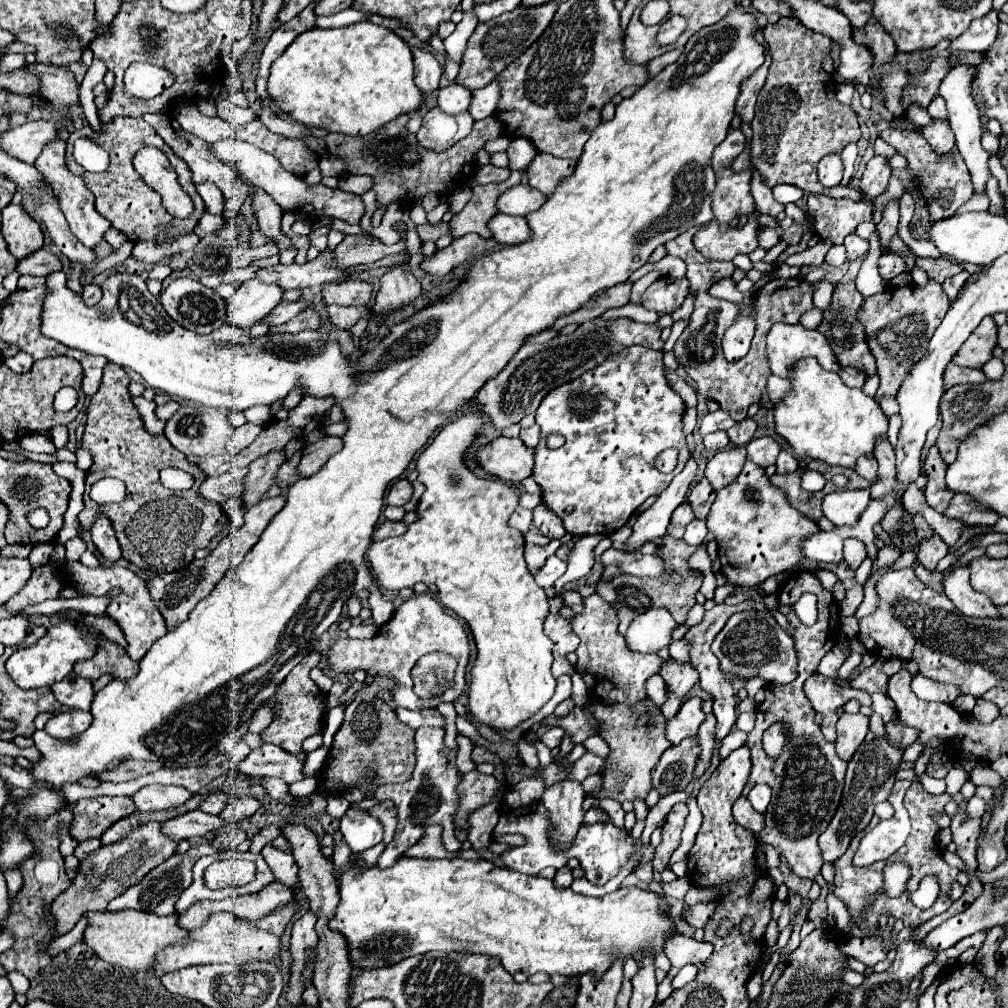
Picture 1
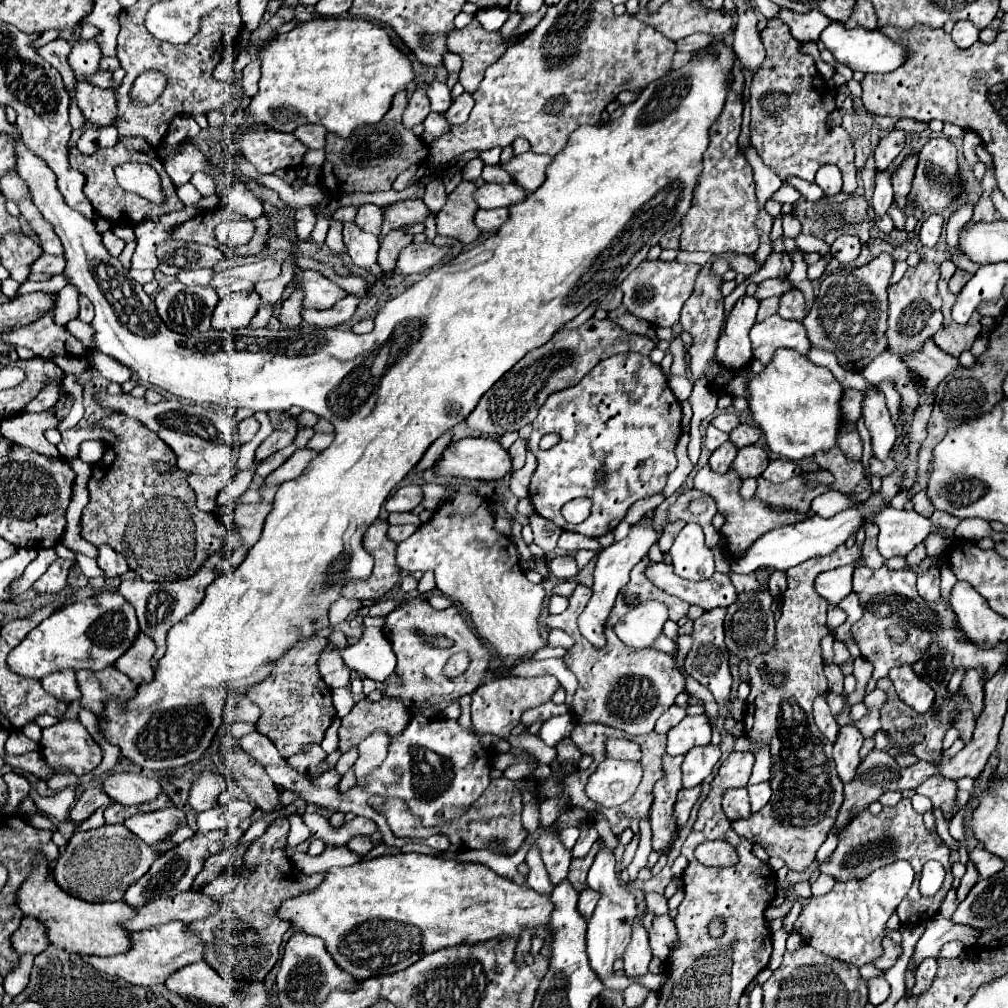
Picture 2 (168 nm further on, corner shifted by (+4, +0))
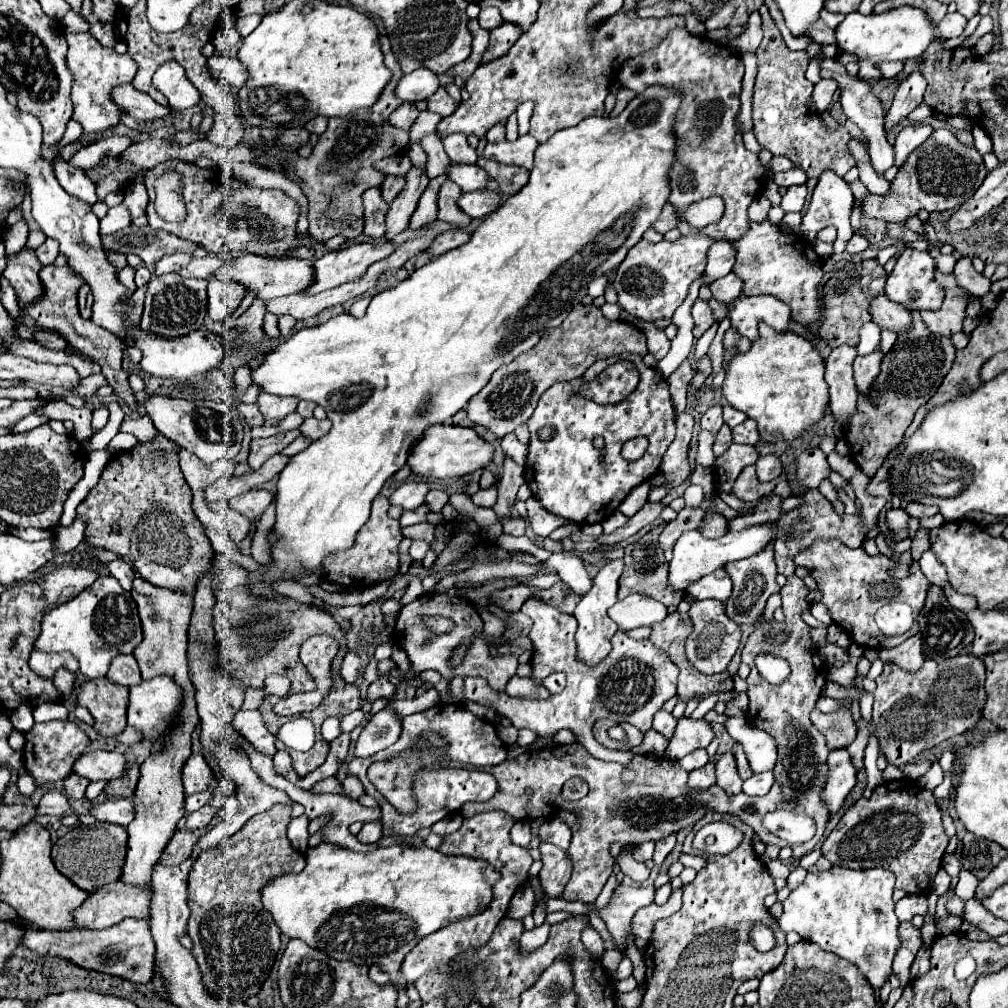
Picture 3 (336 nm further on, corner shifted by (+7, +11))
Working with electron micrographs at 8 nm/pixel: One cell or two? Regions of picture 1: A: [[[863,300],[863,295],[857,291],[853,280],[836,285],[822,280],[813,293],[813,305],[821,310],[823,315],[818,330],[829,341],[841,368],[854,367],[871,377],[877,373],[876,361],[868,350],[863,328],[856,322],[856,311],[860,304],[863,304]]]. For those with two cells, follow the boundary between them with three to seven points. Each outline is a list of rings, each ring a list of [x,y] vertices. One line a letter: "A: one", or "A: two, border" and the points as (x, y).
A: two, border (834, 285), (830, 303), (822, 311)

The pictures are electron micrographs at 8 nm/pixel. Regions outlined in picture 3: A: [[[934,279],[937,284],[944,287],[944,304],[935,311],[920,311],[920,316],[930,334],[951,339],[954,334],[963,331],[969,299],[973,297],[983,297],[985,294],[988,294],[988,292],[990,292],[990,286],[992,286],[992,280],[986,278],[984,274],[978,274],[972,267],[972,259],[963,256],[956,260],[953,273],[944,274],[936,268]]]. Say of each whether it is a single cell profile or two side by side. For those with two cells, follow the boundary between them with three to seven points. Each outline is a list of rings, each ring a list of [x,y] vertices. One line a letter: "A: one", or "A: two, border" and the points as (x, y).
A: two, border (953, 273), (952, 275), (957, 284), (970, 297)

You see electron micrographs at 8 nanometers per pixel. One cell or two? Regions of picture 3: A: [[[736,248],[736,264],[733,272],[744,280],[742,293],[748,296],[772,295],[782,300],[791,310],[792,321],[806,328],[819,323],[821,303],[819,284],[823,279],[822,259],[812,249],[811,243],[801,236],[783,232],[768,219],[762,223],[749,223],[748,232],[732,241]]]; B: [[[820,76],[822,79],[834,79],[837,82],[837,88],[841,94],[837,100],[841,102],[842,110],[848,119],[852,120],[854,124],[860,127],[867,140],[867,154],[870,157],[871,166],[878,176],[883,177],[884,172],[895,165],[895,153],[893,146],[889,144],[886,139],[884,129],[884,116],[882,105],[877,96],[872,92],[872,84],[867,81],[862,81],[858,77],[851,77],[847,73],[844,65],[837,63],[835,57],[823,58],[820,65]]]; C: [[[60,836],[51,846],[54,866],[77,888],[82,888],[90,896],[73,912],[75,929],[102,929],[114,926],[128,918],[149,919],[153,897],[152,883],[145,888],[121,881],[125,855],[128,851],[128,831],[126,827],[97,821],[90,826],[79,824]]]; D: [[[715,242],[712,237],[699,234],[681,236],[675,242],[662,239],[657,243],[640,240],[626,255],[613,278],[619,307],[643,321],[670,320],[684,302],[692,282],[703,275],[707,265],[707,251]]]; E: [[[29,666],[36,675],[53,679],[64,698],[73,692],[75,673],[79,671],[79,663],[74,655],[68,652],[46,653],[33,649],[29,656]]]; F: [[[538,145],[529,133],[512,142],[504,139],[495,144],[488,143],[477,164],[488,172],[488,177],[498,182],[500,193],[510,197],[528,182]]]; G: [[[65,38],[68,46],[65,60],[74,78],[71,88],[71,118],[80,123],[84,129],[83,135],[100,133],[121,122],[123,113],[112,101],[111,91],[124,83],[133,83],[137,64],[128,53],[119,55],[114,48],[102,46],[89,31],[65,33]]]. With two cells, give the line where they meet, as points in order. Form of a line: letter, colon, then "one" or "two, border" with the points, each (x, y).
A: one
B: one
C: two, border (120, 881), (105, 883), (90, 893)
D: one
E: two, border (74, 673), (66, 668), (59, 668), (53, 675), (53, 678)
F: two, border (483, 157), (492, 158), (509, 165), (524, 167), (529, 171)
G: one

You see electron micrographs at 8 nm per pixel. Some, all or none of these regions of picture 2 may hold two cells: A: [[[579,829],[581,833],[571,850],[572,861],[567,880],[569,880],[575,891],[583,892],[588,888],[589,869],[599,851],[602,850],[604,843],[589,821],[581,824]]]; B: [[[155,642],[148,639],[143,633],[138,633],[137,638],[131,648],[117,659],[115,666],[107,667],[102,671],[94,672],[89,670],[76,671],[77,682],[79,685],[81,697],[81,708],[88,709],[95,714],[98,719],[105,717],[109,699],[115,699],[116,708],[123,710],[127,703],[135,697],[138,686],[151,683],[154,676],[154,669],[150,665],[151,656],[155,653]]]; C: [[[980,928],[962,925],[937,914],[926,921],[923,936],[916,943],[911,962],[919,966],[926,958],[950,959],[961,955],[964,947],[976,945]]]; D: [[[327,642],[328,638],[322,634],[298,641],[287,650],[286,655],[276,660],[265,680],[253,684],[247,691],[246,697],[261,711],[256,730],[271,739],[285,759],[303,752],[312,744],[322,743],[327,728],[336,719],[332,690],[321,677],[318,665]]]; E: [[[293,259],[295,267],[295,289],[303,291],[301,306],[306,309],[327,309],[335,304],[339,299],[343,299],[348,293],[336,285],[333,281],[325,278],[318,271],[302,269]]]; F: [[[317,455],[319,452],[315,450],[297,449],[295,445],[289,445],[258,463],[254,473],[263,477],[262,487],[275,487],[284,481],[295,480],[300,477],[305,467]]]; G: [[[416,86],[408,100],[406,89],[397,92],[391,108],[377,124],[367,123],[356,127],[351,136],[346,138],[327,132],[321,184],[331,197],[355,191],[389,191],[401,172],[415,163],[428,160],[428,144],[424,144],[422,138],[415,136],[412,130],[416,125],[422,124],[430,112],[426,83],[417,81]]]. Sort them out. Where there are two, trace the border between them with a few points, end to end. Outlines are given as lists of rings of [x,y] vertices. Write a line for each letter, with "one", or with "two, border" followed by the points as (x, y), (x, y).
A: two, border (599, 836), (583, 856), (572, 858)
B: two, border (114, 666), (126, 675), (137, 686)
C: two, border (965, 946), (958, 940), (950, 940), (939, 950), (937, 957)
D: one
E: one
F: two, border (297, 449), (280, 464), (263, 478)
G: two, border (408, 100), (402, 112), (401, 121), (405, 127), (411, 129)

